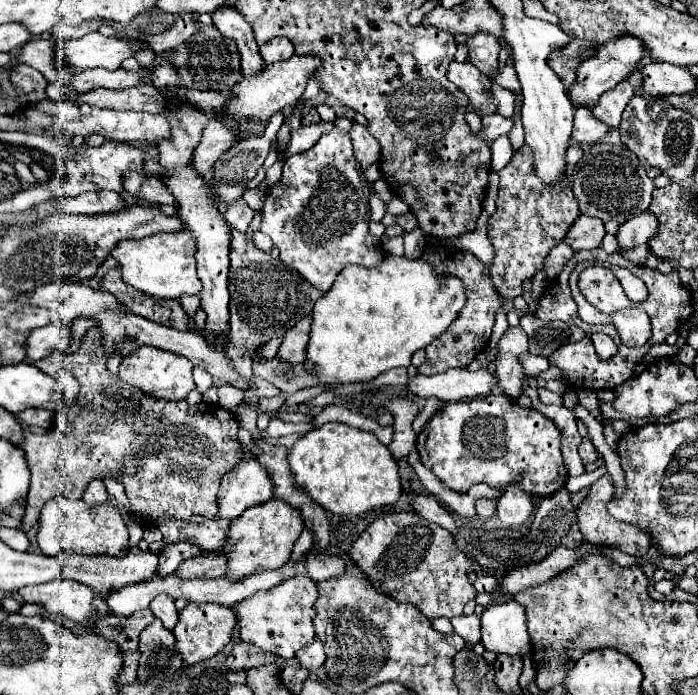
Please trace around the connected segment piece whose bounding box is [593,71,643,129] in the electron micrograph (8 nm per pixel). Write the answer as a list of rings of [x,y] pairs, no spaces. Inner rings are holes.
[[[641,71],[631,73],[631,75],[629,75],[627,79],[623,79],[617,87],[613,87],[613,89],[607,91],[605,95],[601,95],[599,105],[593,109],[593,115],[595,115],[599,121],[607,123],[611,129],[617,129],[625,105],[627,105],[629,99],[635,95],[635,91],[641,87],[641,83],[643,83]]]

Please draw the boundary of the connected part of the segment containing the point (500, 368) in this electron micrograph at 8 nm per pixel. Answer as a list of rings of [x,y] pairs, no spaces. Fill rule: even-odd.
[[[509,327],[497,343],[495,355],[495,375],[503,391],[515,399],[523,393],[521,385],[525,381],[525,367],[521,363],[521,355],[527,353],[527,333],[521,327]]]

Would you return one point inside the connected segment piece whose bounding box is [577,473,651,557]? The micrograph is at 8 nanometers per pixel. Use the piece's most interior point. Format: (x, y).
(597, 526)

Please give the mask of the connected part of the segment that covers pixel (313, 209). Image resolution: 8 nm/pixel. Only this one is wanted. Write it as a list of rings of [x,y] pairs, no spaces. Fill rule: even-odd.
[[[333,129],[323,135],[309,151],[291,155],[283,165],[283,175],[275,187],[269,189],[263,203],[261,233],[269,235],[279,247],[279,259],[289,263],[301,277],[305,277],[313,287],[327,293],[337,277],[337,273],[351,263],[363,267],[375,267],[385,257],[383,245],[379,239],[369,235],[369,183],[359,161],[353,155],[353,145],[347,133]]]

